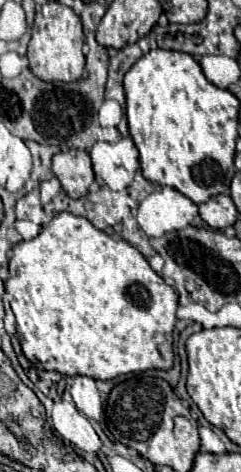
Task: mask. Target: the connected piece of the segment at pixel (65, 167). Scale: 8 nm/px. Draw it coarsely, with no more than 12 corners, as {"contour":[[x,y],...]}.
{"contour":[[83,149],[53,157],[53,173],[71,199],[93,183]]}

